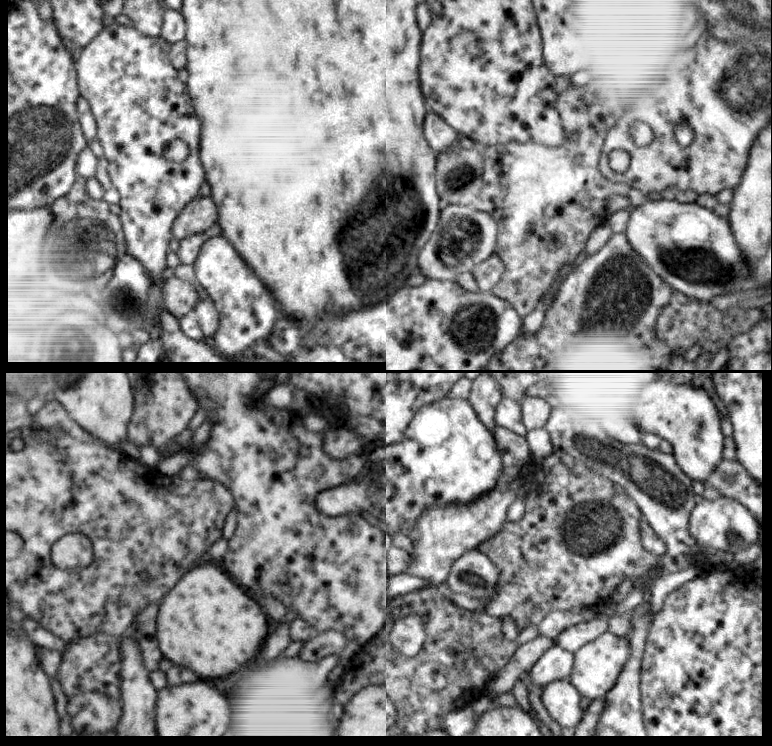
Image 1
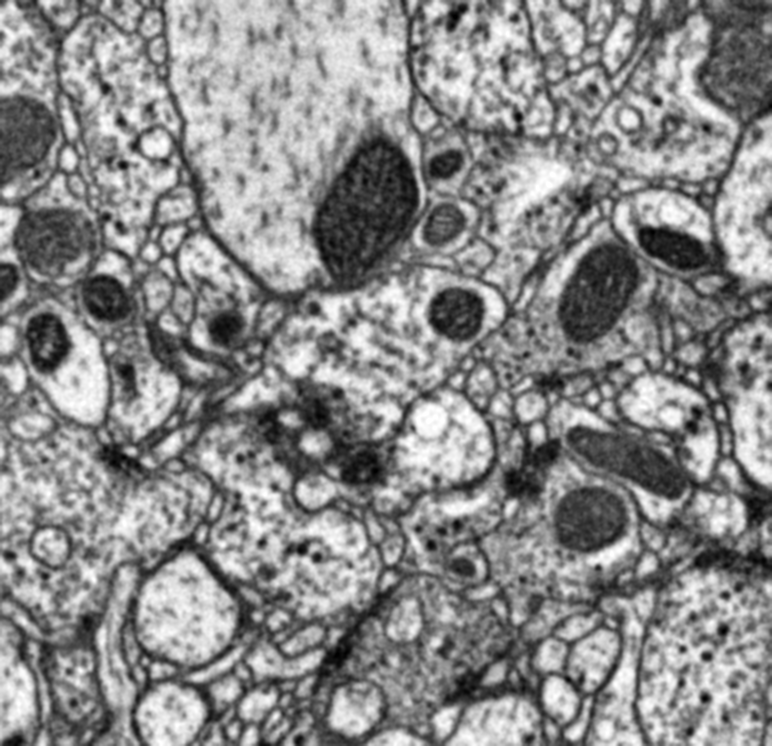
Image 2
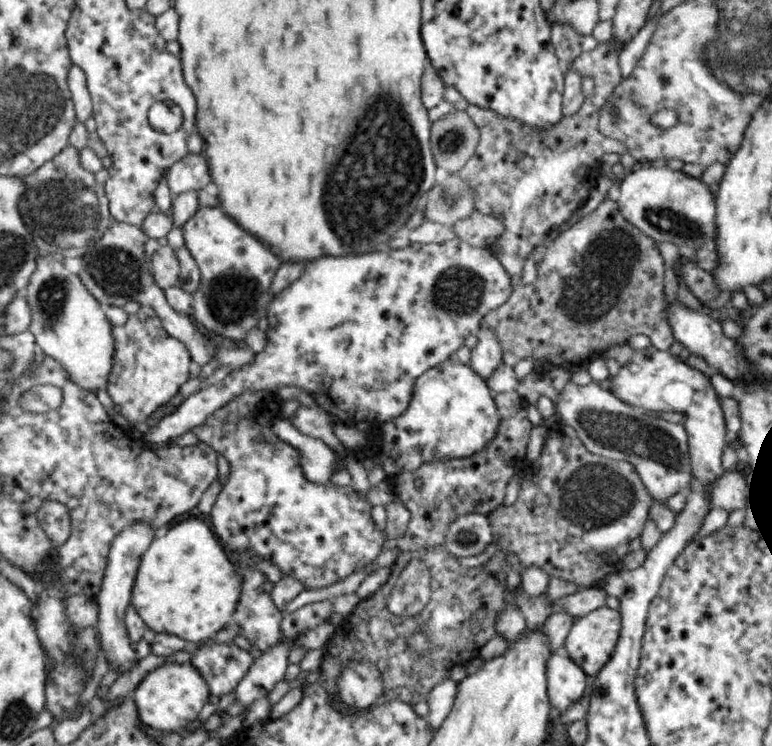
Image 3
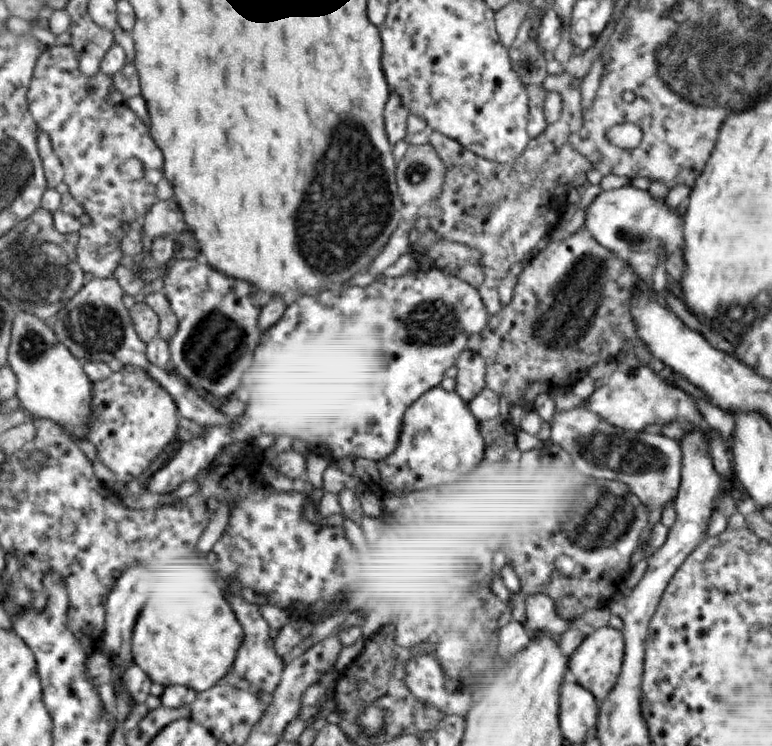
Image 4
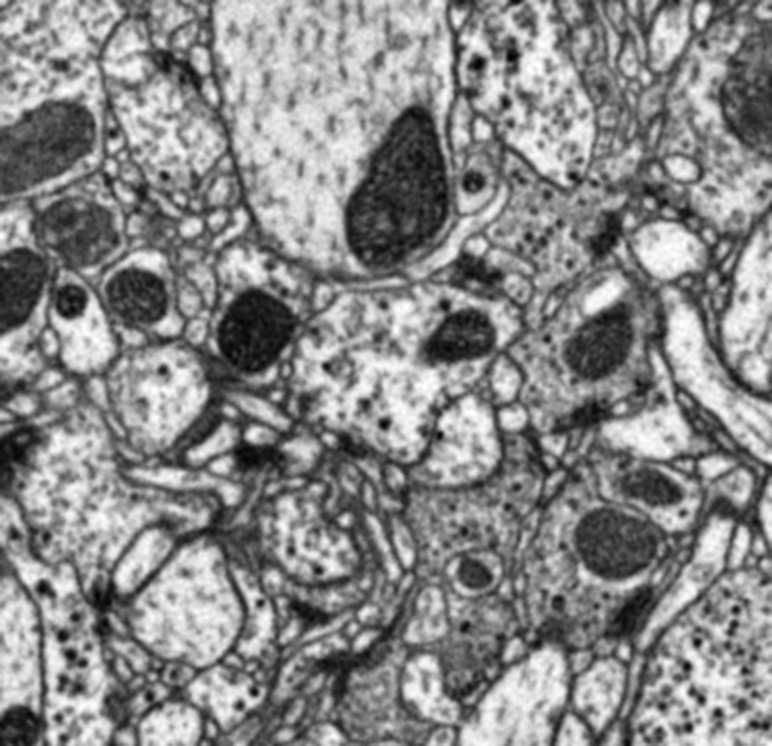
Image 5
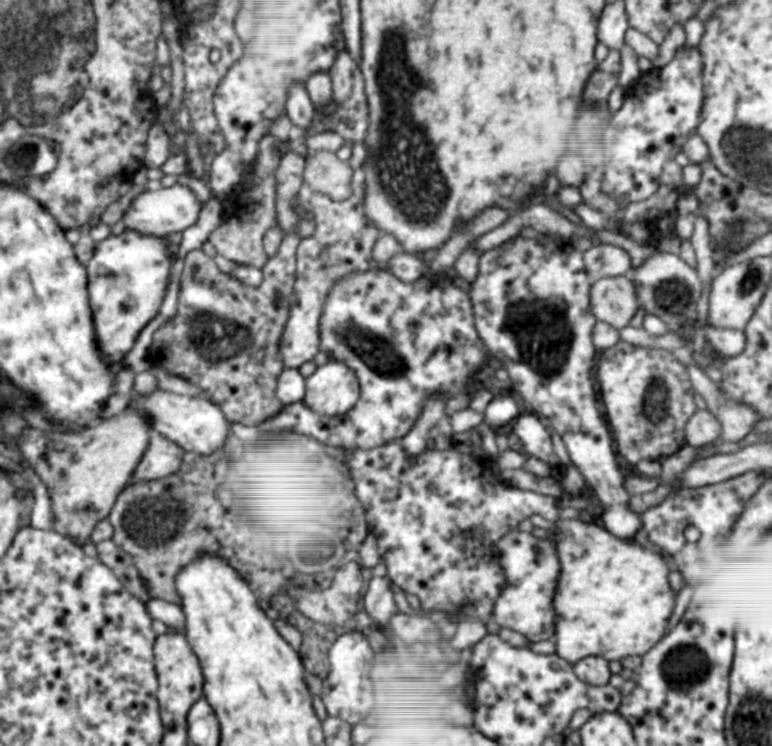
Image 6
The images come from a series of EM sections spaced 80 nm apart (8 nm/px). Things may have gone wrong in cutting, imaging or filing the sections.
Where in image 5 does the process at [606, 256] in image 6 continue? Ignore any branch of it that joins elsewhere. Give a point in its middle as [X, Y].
[206, 277]

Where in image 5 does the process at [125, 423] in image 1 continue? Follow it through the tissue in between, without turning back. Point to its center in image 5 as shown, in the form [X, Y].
[90, 346]

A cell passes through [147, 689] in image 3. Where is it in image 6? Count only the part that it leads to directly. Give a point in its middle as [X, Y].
[605, 738]

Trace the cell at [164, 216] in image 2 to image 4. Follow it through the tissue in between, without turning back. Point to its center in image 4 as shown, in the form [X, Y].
[166, 220]

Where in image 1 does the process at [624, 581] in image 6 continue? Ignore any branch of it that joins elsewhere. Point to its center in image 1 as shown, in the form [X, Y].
[208, 624]

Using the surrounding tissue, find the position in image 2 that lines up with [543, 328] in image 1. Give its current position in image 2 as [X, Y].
[530, 314]

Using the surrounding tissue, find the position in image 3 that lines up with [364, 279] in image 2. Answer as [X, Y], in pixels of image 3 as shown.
[371, 254]

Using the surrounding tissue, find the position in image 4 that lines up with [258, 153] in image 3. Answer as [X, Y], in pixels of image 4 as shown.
[227, 200]

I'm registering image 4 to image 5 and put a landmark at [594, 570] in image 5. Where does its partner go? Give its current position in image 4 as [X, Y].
[581, 544]

